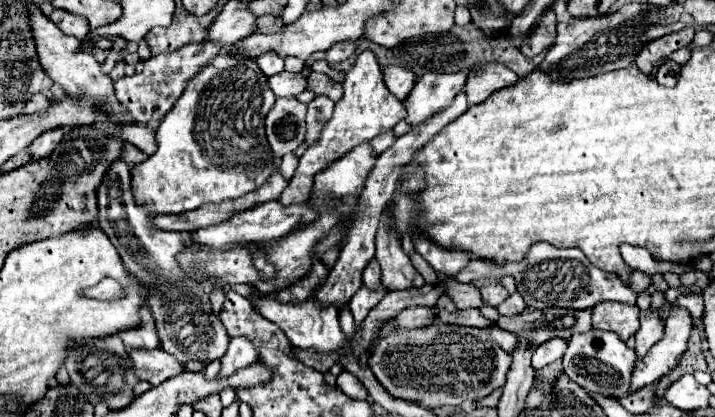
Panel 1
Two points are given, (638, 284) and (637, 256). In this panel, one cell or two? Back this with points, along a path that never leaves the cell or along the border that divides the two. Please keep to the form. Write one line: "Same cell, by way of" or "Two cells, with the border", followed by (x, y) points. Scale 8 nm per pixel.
Two cells, with the border (633, 271), (638, 270), (638, 272), (644, 272), (644, 274), (649, 274), (650, 276), (652, 276)

